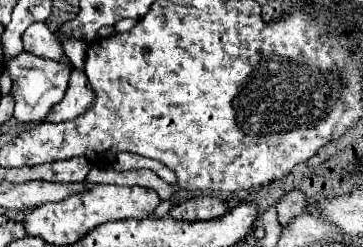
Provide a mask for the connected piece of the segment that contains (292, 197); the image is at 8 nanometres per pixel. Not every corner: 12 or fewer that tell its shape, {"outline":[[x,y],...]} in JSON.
{"outline":[[302,191],[284,193],[276,203],[280,225],[306,211]]}

